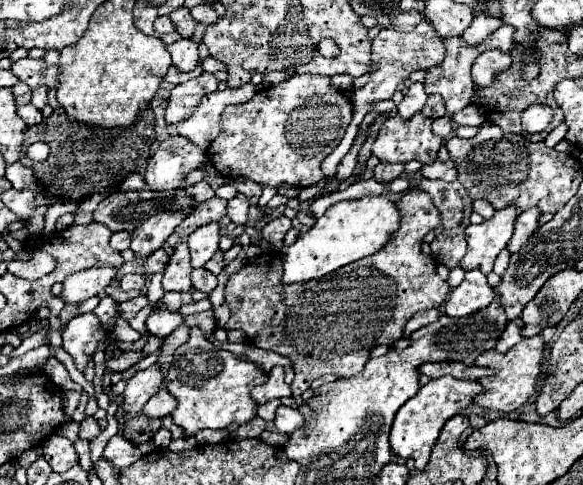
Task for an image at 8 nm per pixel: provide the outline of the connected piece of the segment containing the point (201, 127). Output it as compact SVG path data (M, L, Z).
M245 83L239 89L223 89L223 91L213 91L209 95L203 97L201 105L197 107L197 111L177 123L177 133L191 139L195 145L199 145L201 149L207 149L211 145L211 141L219 135L221 131L221 113L227 105L241 105L247 103L251 97L255 95L255 85L253 83Z

